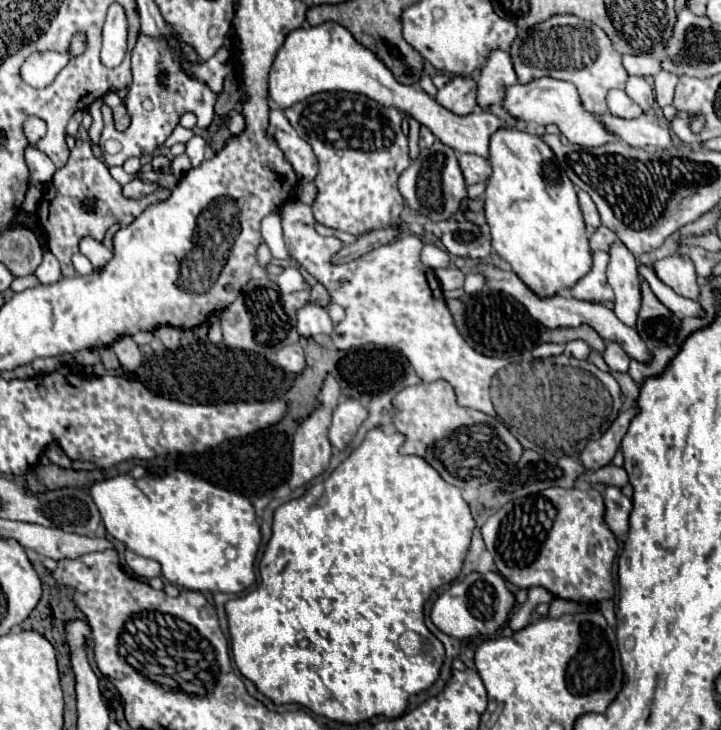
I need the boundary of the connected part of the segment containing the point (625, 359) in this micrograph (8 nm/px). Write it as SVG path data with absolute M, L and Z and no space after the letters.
M613 341L607 343L607 347L603 351L603 359L615 371L627 371L629 369L629 355Z

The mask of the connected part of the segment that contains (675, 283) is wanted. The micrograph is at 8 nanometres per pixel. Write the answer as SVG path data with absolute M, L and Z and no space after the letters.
M671 255L655 261L653 271L657 277L671 287L677 295L697 299L699 297L699 287L697 287L697 273L693 267L693 261L685 255Z

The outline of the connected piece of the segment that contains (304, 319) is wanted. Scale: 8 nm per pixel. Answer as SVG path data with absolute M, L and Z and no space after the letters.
M309 303L309 305L299 309L297 331L303 337L313 337L313 335L319 335L319 333L331 333L333 331L333 323L331 323L327 311L321 305Z

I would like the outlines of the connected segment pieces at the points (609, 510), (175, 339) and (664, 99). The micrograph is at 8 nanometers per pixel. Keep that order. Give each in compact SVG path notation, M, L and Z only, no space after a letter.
M613 485L605 489L603 499L605 499L605 523L617 537L627 535L629 513L633 509L631 499L625 497L619 487L613 487Z
M161 325L153 331L153 335L157 335L167 349L177 349L179 347L179 337L181 337L179 329L173 329L169 325Z
M661 71L659 75L655 75L655 101L659 107L665 107L671 103L675 85L677 85L677 75L667 71Z

